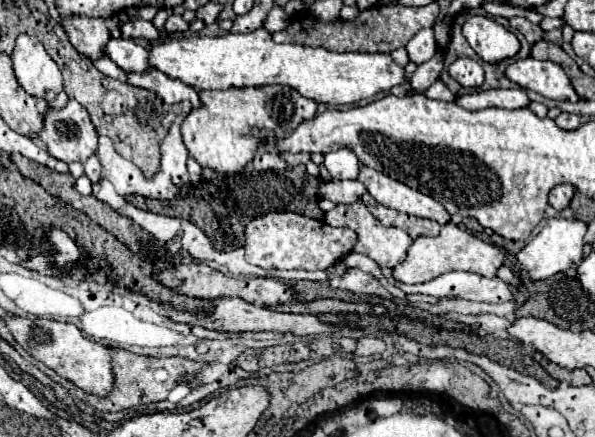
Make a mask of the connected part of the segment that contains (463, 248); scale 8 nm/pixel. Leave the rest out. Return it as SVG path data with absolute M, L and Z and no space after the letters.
M448 222L442 226L438 236L416 238L408 250L406 260L392 268L392 276L394 276L394 280L398 280L402 284L428 282L428 280L432 280L444 272L452 272L452 270L468 270L468 272L476 272L480 276L496 276L496 270L502 266L502 262L504 262L504 254L500 248L486 244L486 242L478 240L476 236L472 236L470 232L460 230L456 224Z

